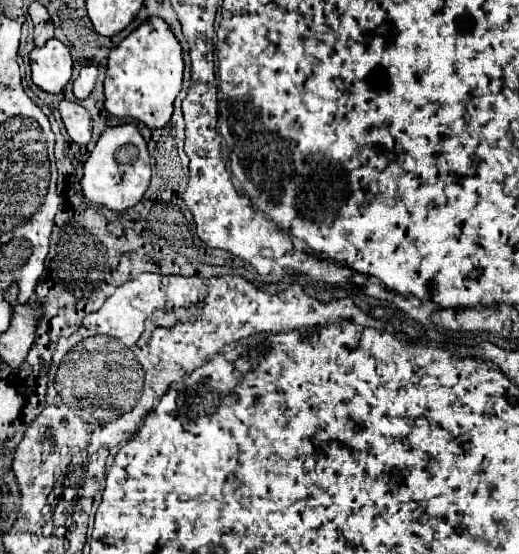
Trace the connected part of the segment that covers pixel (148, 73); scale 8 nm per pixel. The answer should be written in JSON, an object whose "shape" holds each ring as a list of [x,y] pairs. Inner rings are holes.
{"shape":[[[157,16],[147,18],[109,54],[105,76],[105,108],[117,118],[137,120],[149,128],[163,128],[173,114],[173,100],[181,90],[181,80],[181,44],[165,20]]]}

